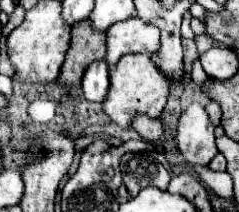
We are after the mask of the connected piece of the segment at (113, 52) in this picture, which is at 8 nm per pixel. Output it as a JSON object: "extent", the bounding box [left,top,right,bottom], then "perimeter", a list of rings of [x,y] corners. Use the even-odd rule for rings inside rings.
{"extent":[106,19,160,67],"perimeter":[[[126,19],[108,29],[106,63],[114,67],[126,53],[156,53],[160,49],[160,29],[142,19]]]}

